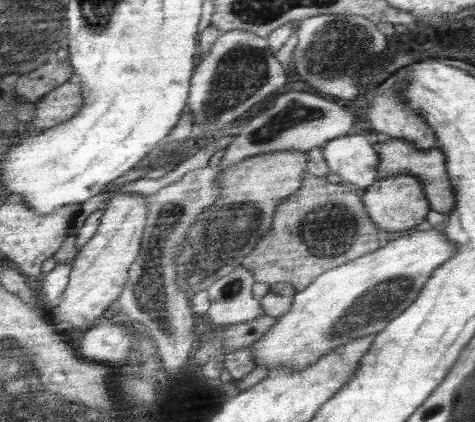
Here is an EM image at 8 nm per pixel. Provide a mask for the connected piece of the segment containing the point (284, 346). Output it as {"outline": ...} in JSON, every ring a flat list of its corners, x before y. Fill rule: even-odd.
{"outline":[[439,226,427,231,416,231,411,235,401,234,401,237,390,241,379,250,361,256,345,266,325,272,313,280,309,287,295,294,289,312,278,318,277,325,271,331,247,346,253,351,256,366,265,365,269,370,273,367,287,367,291,372,301,371,305,367,313,366,313,363,329,354,329,351,337,350,337,347,384,331,391,320,396,319,396,316,416,301,436,270,444,263,448,263,457,252,457,244,453,243,447,233,443,232,443,227]]}

